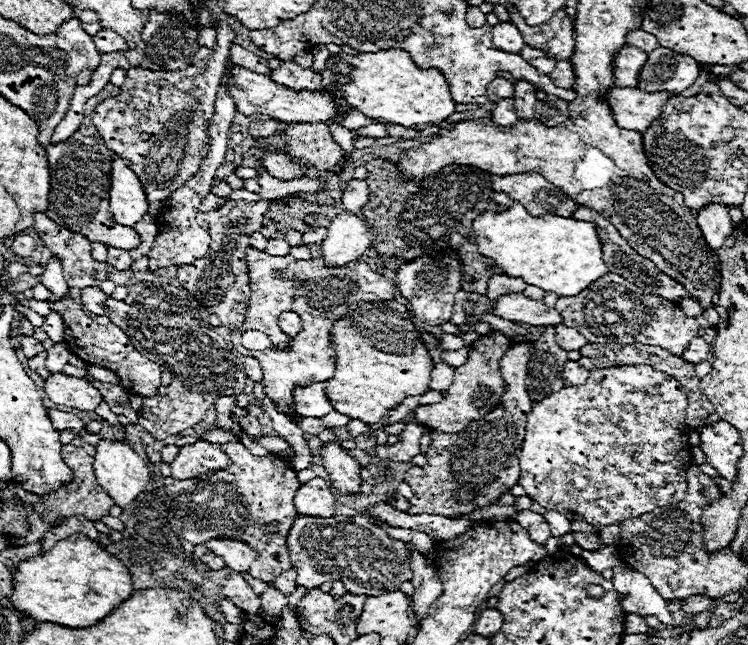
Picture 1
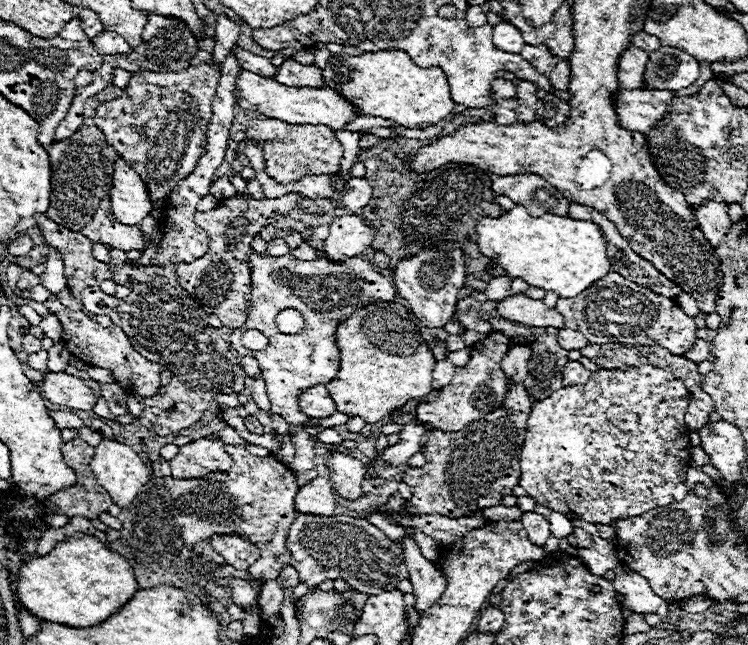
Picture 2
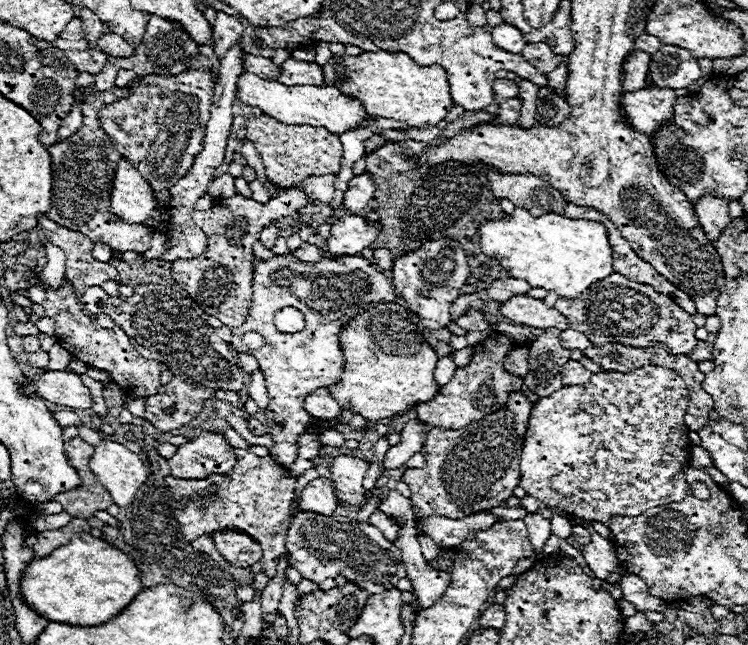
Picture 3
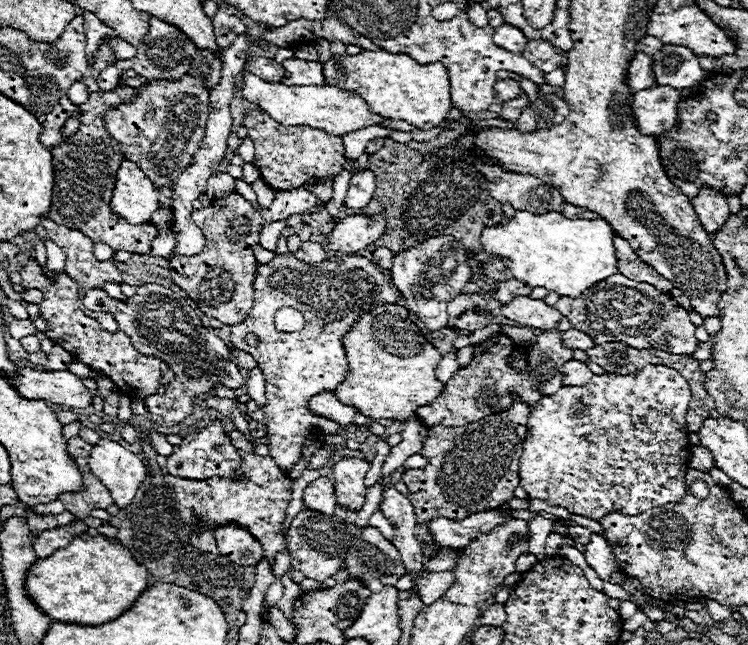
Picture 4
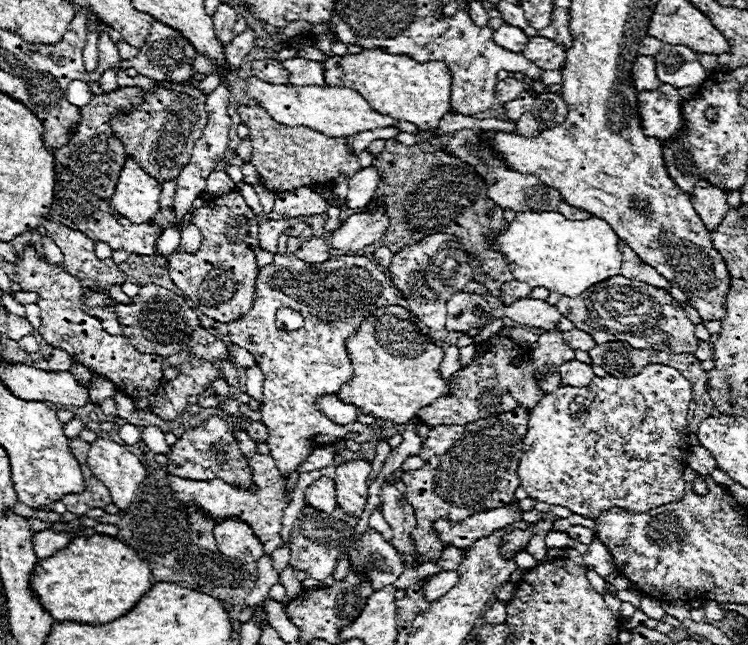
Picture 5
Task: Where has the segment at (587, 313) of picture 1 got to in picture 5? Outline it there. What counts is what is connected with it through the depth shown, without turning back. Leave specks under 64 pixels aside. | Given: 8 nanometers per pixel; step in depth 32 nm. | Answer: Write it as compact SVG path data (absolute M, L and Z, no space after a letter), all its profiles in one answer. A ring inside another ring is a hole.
M620 274L608 278L608 282L598 282L598 286L590 286L590 290L584 290L584 294L578 298L562 296L556 308L578 330L588 332L594 338L594 342L620 340L620 342L628 342L630 346L638 346L638 350L650 350L654 346L660 346L660 350L670 350L670 354L694 354L698 348L698 338L694 336L694 324L688 320L684 308L666 290L658 290L654 286L648 286L646 282L628 280Z

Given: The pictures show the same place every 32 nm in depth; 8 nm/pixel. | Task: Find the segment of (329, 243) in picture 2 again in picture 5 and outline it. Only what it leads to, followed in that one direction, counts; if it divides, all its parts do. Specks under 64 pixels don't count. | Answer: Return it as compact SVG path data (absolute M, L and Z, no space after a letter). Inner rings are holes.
M384 208L378 212L360 212L342 220L340 228L336 228L330 236L330 246L334 250L358 252L364 246L378 242L388 228L388 218Z

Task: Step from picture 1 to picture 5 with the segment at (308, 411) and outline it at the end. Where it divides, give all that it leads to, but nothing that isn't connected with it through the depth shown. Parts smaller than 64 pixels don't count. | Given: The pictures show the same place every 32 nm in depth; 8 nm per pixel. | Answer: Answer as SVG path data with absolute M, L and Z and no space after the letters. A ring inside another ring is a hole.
M334 394L322 396L322 398L316 402L316 408L318 408L320 412L324 412L330 420L334 420L334 422L340 424L340 426L354 422L354 420L362 414L356 406L346 406L346 404L340 402Z

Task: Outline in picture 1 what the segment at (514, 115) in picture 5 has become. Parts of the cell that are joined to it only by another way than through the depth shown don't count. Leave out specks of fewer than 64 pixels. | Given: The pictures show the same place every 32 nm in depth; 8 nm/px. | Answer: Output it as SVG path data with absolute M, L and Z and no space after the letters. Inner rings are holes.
M502 98L502 100L498 100L498 102L494 104L490 118L492 118L496 124L500 124L500 126L510 126L510 124L514 124L514 122L518 120L518 116L516 116L510 100L506 100L506 98Z

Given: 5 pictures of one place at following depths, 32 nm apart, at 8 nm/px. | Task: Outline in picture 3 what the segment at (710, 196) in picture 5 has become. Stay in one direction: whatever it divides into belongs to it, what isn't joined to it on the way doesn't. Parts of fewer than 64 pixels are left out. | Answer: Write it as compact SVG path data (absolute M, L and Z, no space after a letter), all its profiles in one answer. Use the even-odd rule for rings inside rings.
M702 198L694 204L694 210L706 238L710 238L710 242L714 244L718 240L718 234L722 234L724 228L730 224L728 202L716 198Z

